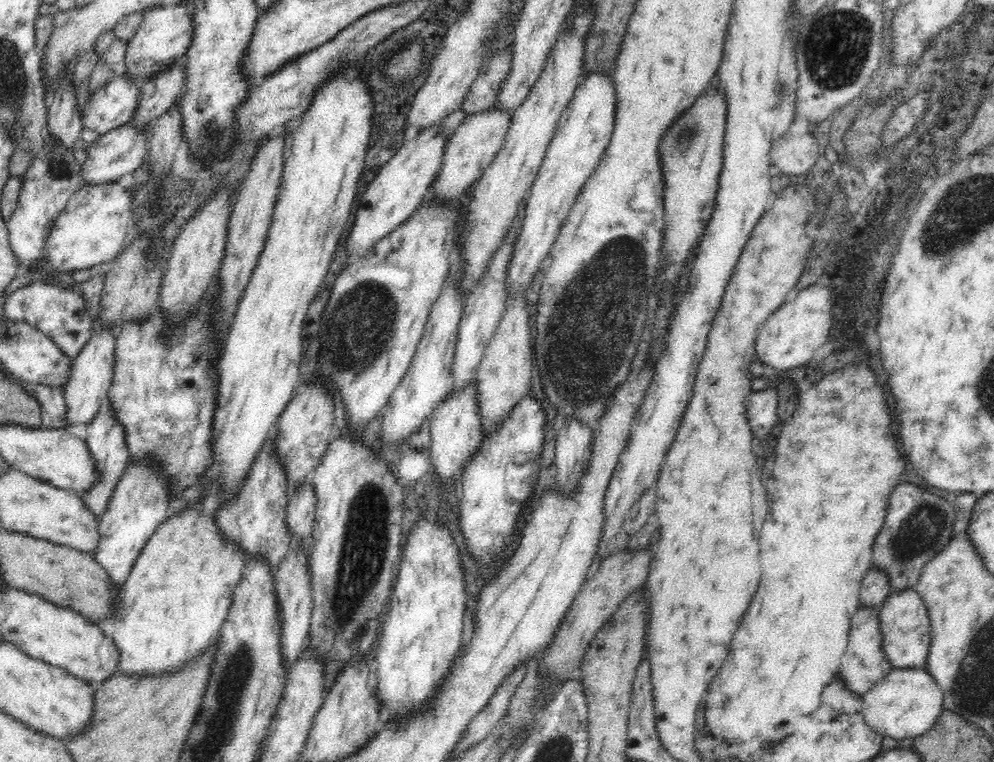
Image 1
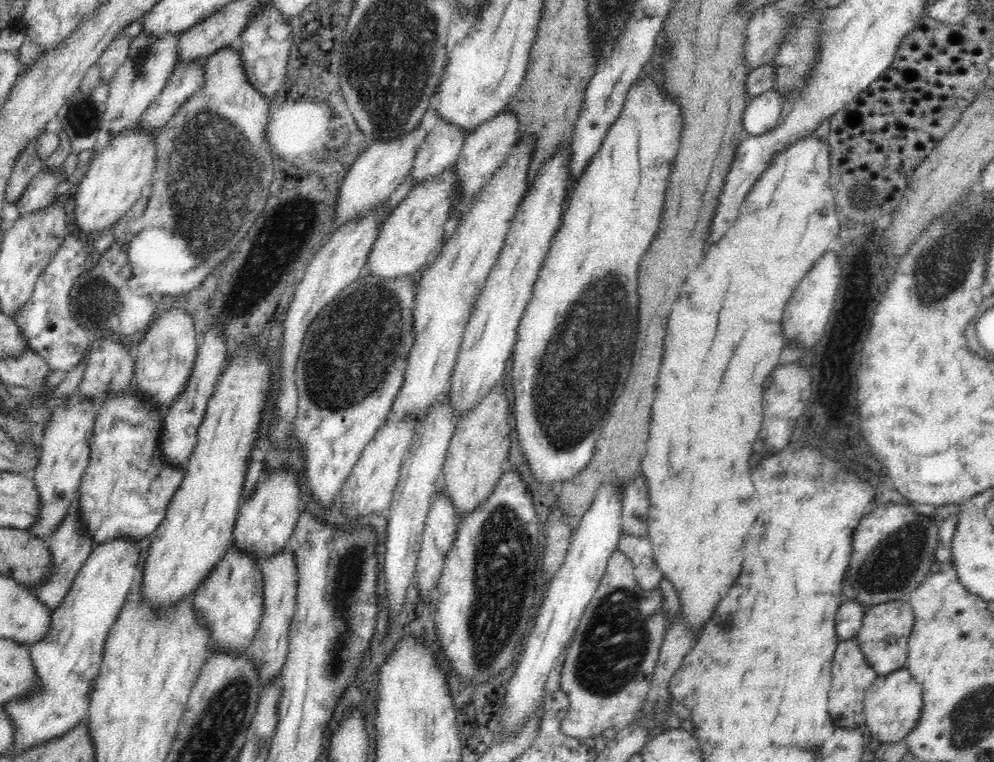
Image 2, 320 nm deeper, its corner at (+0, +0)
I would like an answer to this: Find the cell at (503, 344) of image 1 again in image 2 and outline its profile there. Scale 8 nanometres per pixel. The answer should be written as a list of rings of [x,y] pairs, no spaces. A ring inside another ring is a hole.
[[[502,382],[484,396],[473,411],[468,411],[458,420],[447,449],[441,477],[445,494],[450,497],[457,518],[466,518],[482,507],[482,504],[486,504],[503,476],[502,463],[507,460],[511,447],[509,422],[512,420],[510,402],[506,399]]]

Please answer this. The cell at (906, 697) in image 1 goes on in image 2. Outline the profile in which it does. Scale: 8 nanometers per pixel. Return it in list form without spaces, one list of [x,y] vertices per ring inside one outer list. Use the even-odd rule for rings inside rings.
[[[900,668],[887,675],[877,676],[867,688],[863,700],[865,725],[879,742],[898,742],[918,723],[922,710],[922,685],[911,672]]]

